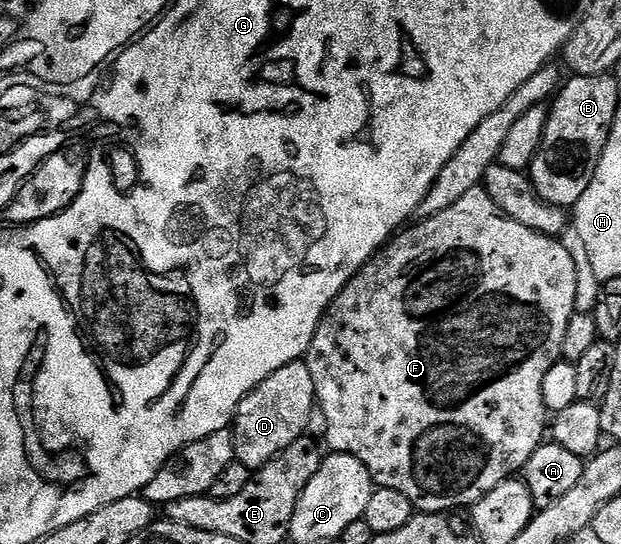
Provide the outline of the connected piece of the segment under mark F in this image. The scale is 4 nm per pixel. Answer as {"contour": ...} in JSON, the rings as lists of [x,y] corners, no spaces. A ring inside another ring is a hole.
{"contour":[[[483,186],[470,189],[470,193],[464,194],[459,201],[454,201],[454,205],[450,205],[450,209],[442,209],[442,213],[434,213],[419,221],[421,223],[413,222],[407,229],[401,230],[379,254],[369,259],[351,281],[340,290],[336,300],[324,310],[324,316],[320,318],[318,329],[306,352],[306,362],[310,369],[310,377],[314,377],[317,404],[320,405],[322,412],[326,413],[326,425],[328,426],[326,443],[328,441],[329,445],[332,446],[331,450],[337,455],[353,455],[355,459],[362,461],[362,465],[366,465],[366,469],[372,474],[372,481],[376,487],[398,489],[398,493],[410,497],[412,506],[417,512],[452,513],[460,509],[456,507],[471,508],[473,503],[486,497],[486,493],[490,493],[490,489],[497,487],[503,479],[523,472],[526,461],[540,448],[541,443],[545,442],[546,432],[550,427],[550,412],[542,401],[542,380],[546,377],[546,373],[550,373],[552,366],[561,362],[562,337],[566,337],[566,325],[570,325],[573,315],[577,314],[578,273],[574,265],[574,257],[570,257],[570,253],[564,248],[563,242],[559,238],[543,235],[534,229],[526,229],[526,225],[518,225],[518,221],[506,217],[506,213],[502,213],[502,209],[498,209],[498,205],[494,205],[494,201],[490,201]]]}

